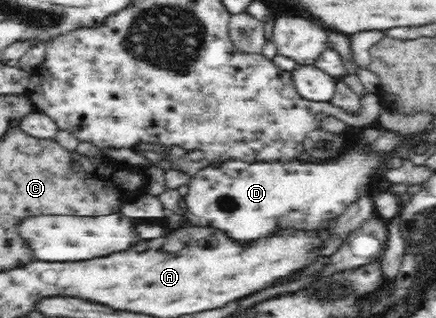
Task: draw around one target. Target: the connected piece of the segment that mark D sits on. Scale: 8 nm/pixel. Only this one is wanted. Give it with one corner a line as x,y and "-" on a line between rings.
365,126
361,129
358,139
348,141
345,152
335,160
321,161
321,163
299,161
248,163
233,159
205,167
187,183
188,193
183,198
186,208
195,217
201,217
201,221
207,221
207,225
227,231
237,241
253,241
259,237
267,237
271,235
271,231
283,227
303,228
325,225
327,219
341,215
351,201
363,195
373,175
378,174
379,159
386,157
379,151
397,151
399,145
402,146
408,141
403,135
381,126

